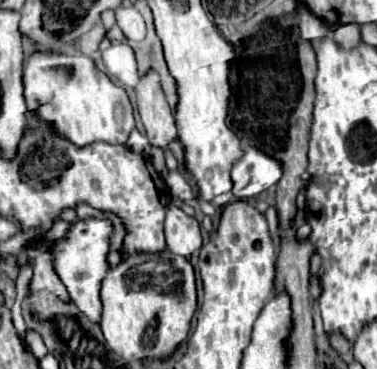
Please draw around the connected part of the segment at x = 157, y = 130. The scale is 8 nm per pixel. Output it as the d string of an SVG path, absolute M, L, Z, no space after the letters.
M149 69L143 73L141 81L135 87L137 107L141 113L141 121L145 125L147 137L153 147L165 147L167 143L177 139L177 127L173 125L173 113L161 89L159 73Z

